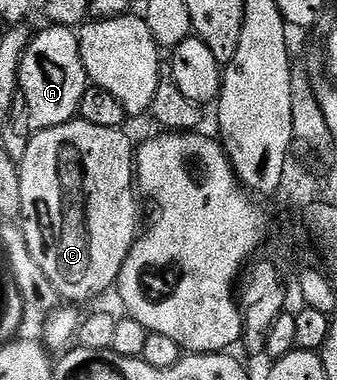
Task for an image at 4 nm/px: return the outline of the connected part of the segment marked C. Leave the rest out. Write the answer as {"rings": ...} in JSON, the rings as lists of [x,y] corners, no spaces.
{"rings":[[[74,119],[63,123],[59,127],[36,130],[32,134],[33,138],[25,145],[25,154],[19,157],[19,168],[21,171],[19,195],[23,195],[19,224],[25,231],[27,247],[33,256],[33,264],[40,269],[42,278],[48,282],[54,294],[58,298],[66,297],[69,300],[66,302],[89,301],[92,297],[97,297],[100,293],[107,292],[108,289],[110,292],[116,286],[117,277],[121,274],[123,263],[127,259],[134,241],[139,236],[139,228],[137,229],[137,201],[139,202],[139,193],[135,188],[135,145],[129,142],[129,137],[125,132],[124,128],[95,127],[95,123]]]}

